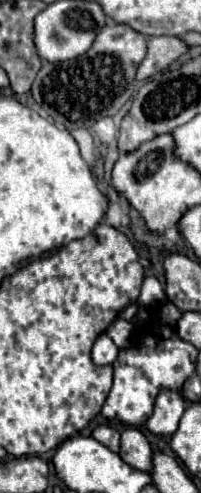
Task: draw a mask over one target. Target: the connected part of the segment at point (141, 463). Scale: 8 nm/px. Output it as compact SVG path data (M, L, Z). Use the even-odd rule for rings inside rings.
M126 428L120 434L120 458L136 470L152 472L152 448L138 428Z

